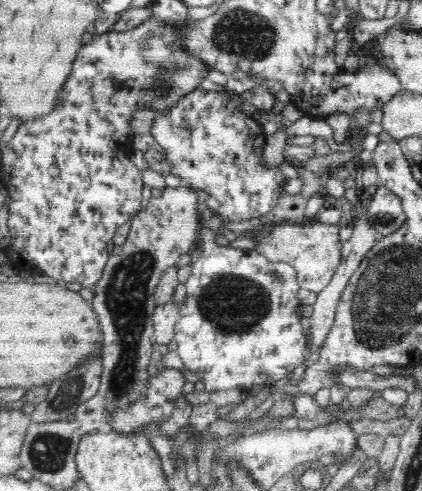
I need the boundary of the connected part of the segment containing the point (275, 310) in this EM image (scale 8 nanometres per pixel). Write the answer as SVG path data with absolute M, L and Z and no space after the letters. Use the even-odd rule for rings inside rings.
M199 226L201 254L192 265L186 285L186 296L180 302L174 340L177 352L186 368L198 374L206 392L228 388L251 388L258 384L272 385L286 378L304 362L306 337L296 269L285 262L272 262L254 249L222 247L214 240L214 230Z

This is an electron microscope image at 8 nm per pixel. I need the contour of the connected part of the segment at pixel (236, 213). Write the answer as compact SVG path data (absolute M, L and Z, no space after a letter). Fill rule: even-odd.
M198 87L181 96L174 106L157 113L157 117L151 124L151 134L155 142L165 150L165 159L171 167L171 174L179 176L183 184L187 184L194 190L200 188L218 200L220 207L216 215L228 226L236 220L248 220L248 218L267 215L274 206L277 206L282 192L286 191L284 189L286 176L278 167L264 165L263 130L254 124L252 118L240 110L226 93L206 91Z

